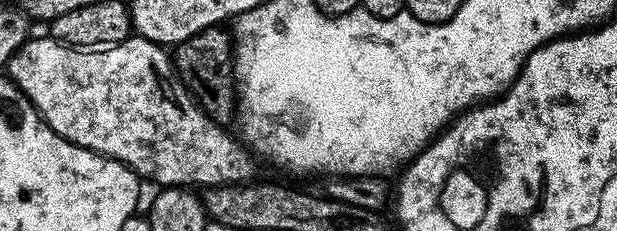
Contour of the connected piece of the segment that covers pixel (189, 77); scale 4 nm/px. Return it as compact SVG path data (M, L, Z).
M222 27L206 28L180 44L174 45L173 68L177 80L184 84L186 91L198 107L202 108L216 124L230 125L237 112L237 85L233 75L233 44L223 33Z

